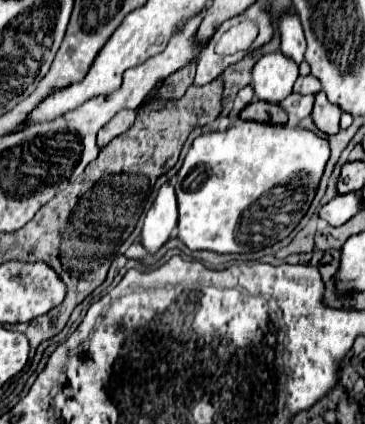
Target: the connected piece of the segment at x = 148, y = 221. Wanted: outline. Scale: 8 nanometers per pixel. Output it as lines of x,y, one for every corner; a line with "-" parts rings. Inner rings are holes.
167,183
161,187
155,203
151,205
145,217
139,243
147,249
149,255
153,255
173,235
175,225
177,225
177,199
173,187

